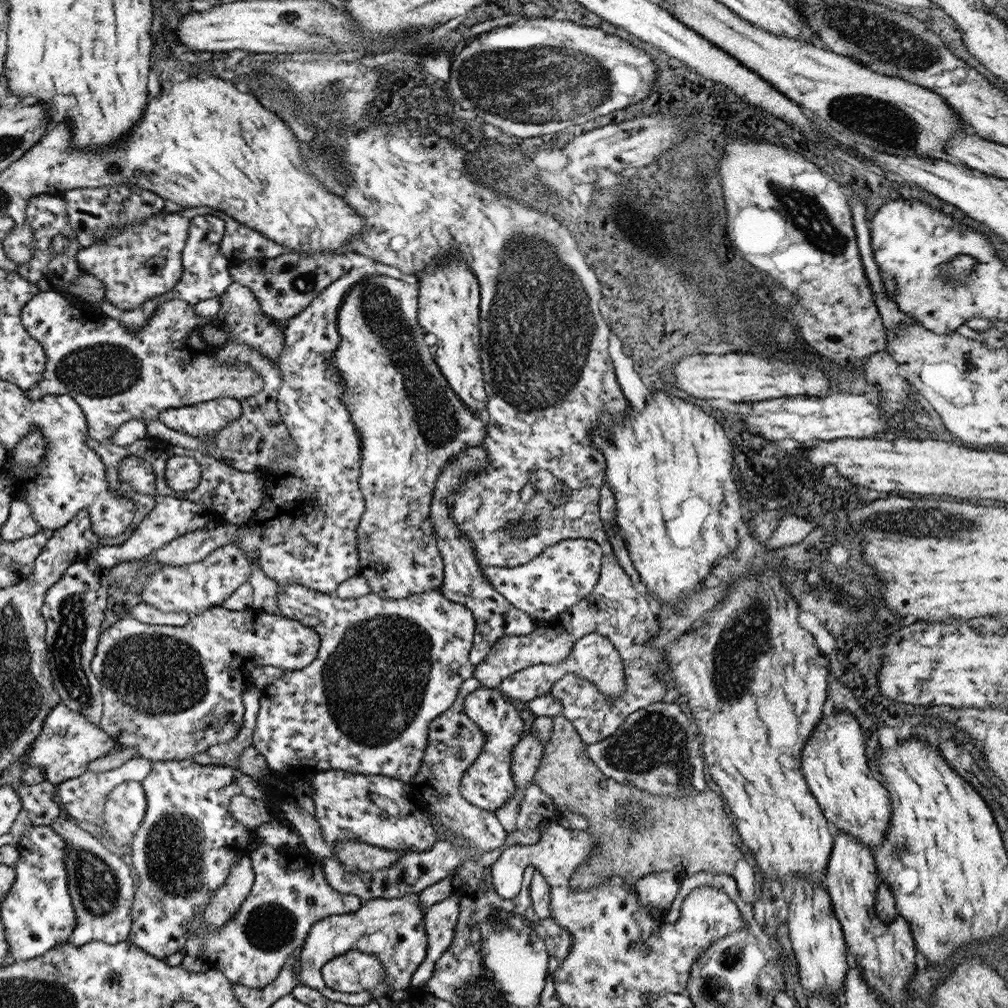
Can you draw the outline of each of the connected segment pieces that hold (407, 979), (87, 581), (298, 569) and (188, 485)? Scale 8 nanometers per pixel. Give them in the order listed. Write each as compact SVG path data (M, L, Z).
M419 893L402 898L372 899L363 901L361 905L354 914L330 916L309 927L308 936L297 956L299 959L293 964L293 973L302 985L318 990L328 1000L350 1006L368 1004L373 1000L371 992L342 993L330 989L324 982L321 968L333 958L342 956L346 951L364 951L377 956L383 962L389 990L404 990L413 986L413 974L426 956L425 910L419 904Z
M83 558L71 564L62 578L50 588L47 588L41 608L46 625L46 646L48 649L48 664L51 670L54 688L63 702L70 710L81 712L88 722L99 724L103 713L102 685L91 671L91 660L97 651L100 628L104 622L106 598L110 582L110 570L98 567L94 560Z
M369 260L367 265L358 269L352 267L341 274L306 309L285 323L284 347L277 364L282 376L277 409L288 428L290 439L297 446L297 453L282 455L266 466L279 478L266 478L266 493L260 506L254 517L242 524L250 530L250 534L233 542L241 548L249 561L253 554L257 554L258 566L272 581L278 584L301 584L322 594L333 593L342 582L358 574L359 570L355 530L365 511L365 500L359 487L362 439L343 403L344 391L350 388L345 386L338 369L334 367L333 354L342 340L337 330L338 310L356 283L366 277L382 275L376 271L374 263Z
M172 455L165 464L165 482L176 492L195 489L201 479L201 468L195 458Z

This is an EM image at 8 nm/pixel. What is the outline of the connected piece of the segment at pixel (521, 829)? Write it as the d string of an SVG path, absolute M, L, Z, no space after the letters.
M532 782L522 791L516 820L517 829L507 833L505 844L496 850L498 854L502 854L502 850L510 846L536 846L540 842L541 830L547 824L559 823L560 812L550 797Z

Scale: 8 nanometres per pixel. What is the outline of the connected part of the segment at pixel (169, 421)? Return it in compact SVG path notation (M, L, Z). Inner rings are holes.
M232 397L217 398L211 402L181 406L163 410L158 420L176 432L192 436L194 439L202 435L216 433L228 423L237 421L243 408L238 399Z

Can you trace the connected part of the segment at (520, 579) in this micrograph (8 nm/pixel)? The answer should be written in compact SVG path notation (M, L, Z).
M577 538L560 541L530 562L514 568L480 567L493 589L510 604L536 620L545 621L558 616L592 592L600 578L602 555L601 546L597 542Z

